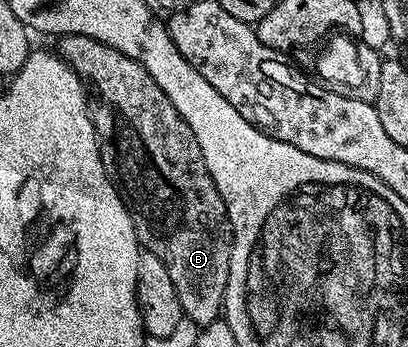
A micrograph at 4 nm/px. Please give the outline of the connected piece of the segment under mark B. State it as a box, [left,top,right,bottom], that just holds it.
[57,34,231,328]

